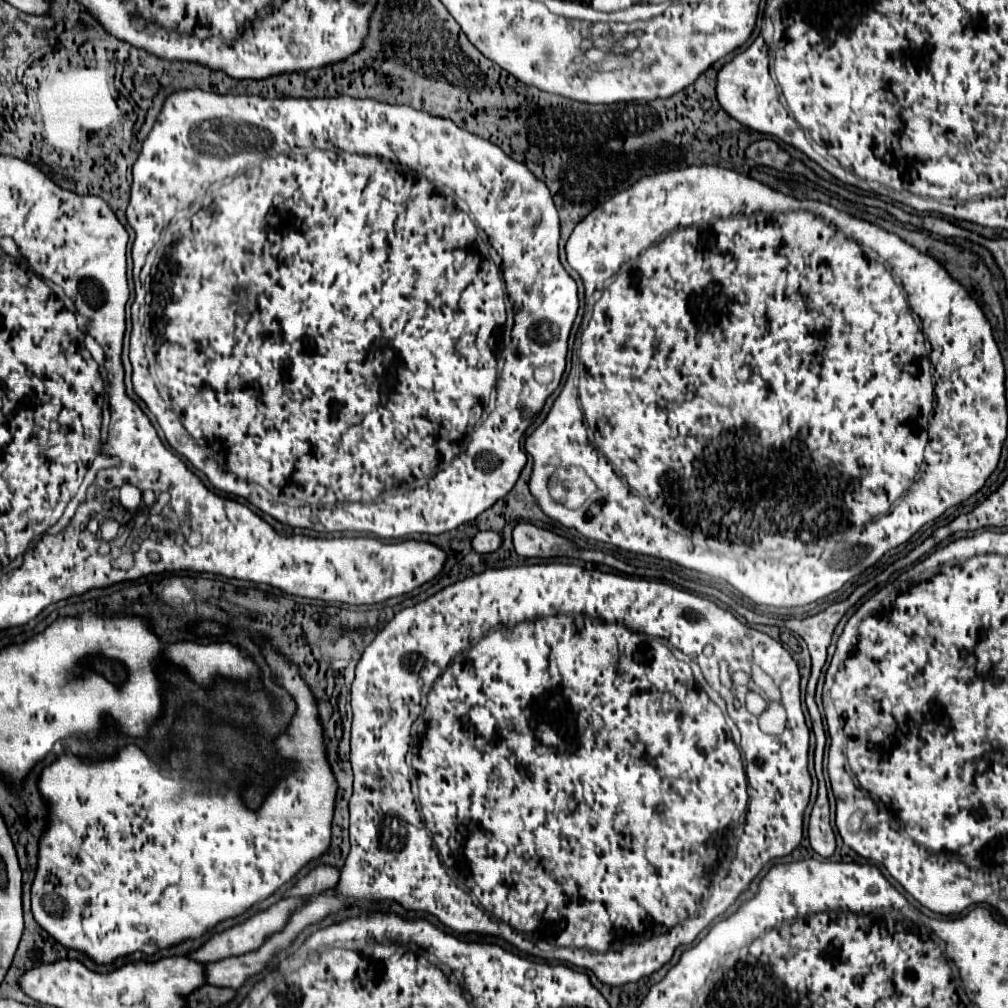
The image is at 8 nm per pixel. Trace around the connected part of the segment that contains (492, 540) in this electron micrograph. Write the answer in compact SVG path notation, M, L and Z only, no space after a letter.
M482 531L482 533L476 533L472 537L472 549L476 553L492 553L500 547L500 533L494 533L494 531Z

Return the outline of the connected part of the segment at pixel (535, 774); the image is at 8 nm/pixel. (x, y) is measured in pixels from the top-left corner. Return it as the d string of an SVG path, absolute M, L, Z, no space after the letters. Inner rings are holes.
M547 563L547 564L522 564L518 566L504 567L504 569L486 569L484 573L480 575L474 575L474 577L468 577L464 581L458 581L442 591L438 591L436 595L428 597L426 601L418 603L418 605L412 605L412 607L406 607L402 609L378 635L376 639L366 647L366 651L362 653L362 659L358 661L358 667L356 667L356 679L352 683L350 704L352 711L354 711L354 721L351 725L351 737L350 737L350 763L352 771L354 771L354 795L349 800L349 840L352 849L350 849L348 859L344 863L344 869L342 869L342 875L340 875L340 881L338 881L338 887L334 889L334 895L342 895L342 897L356 897L356 899L396 899L404 909L410 909L410 911L424 911L424 913L432 913L436 915L446 927L458 931L458 933L480 933L480 935L496 935L496 937L502 937L506 941L510 941L512 945L516 945L518 949L526 951L526 953L532 953L536 957L542 957L542 959L558 959L558 961L568 961L568 963L574 963L576 967L582 967L582 969L590 969L596 973L596 977L606 983L606 985L624 985L624 983L630 983L630 981L638 981L642 977L648 977L652 975L654 971L658 971L664 963L668 963L674 955L674 951L680 947L680 945L690 945L700 931L704 931L716 917L720 917L722 913L726 913L726 909L748 889L748 885L752 883L752 879L762 871L762 867L766 863L770 863L772 859L778 859L778 857L786 857L788 853L792 853L798 845L800 845L800 839L802 839L802 815L804 815L804 809L808 805L808 799L810 799L810 787L812 787L812 781L810 781L810 773L808 773L808 727L804 723L804 713L802 713L802 705L800 705L800 673L798 673L798 665L796 661L792 659L792 655L778 643L774 641L772 637L768 637L766 633L760 633L758 629L754 627L748 627L742 621L734 619L734 615L722 607L718 607L716 603L708 601L708 599L702 599L698 595L692 595L688 591L680 591L676 587L668 582L657 579L646 579L634 576L621 576L617 573L606 573L598 569L582 569L582 566L578 564L567 563ZM656 637L662 637L666 639L674 649L680 649L684 655L688 657L694 657L694 661L702 667L702 671L706 673L706 677L710 679L710 683L714 687L720 687L720 695L724 697L724 691L722 691L722 685L718 681L718 659L722 657L729 657L730 671L734 669L740 669L740 663L742 659L750 659L752 663L756 663L762 671L766 671L774 683L780 687L780 693L782 693L782 705L786 707L786 713L788 713L788 723L786 723L786 731L782 735L766 735L760 731L758 727L758 717L750 715L746 709L728 709L728 715L736 721L740 733L742 733L742 751L744 751L744 759L746 759L746 773L744 773L744 765L742 765L742 759L740 759L740 751L736 749L734 741L730 737L726 737L726 731L724 731L724 717L722 717L722 711L714 705L714 701L710 701L710 697L706 693L700 693L700 689L696 687L686 687L686 681L670 681L670 649L660 643L662 639L656 639ZM706 647L712 647L714 653L712 657L704 657L704 649ZM638 725L638 737L640 741L636 741L636 735L632 735L632 729L630 727L636 727ZM410 765L412 769L416 769L416 781L418 781L418 795L412 791L410 787L410 773L408 773L408 767Z

